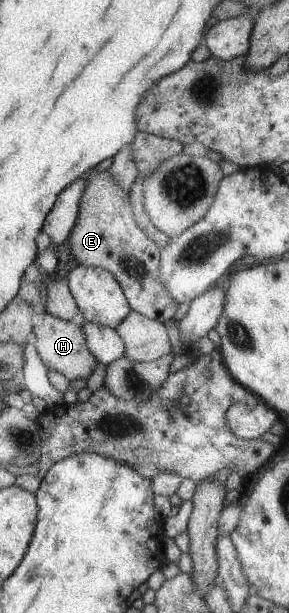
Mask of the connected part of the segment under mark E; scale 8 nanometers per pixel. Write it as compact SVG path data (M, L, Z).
M94 168L86 172L85 189L81 193L78 218L69 234L70 252L77 264L111 272L120 283L132 311L161 323L173 318L179 303L170 296L160 278L162 246L152 241L146 232L138 227L130 205L130 195L123 191L108 169Z

